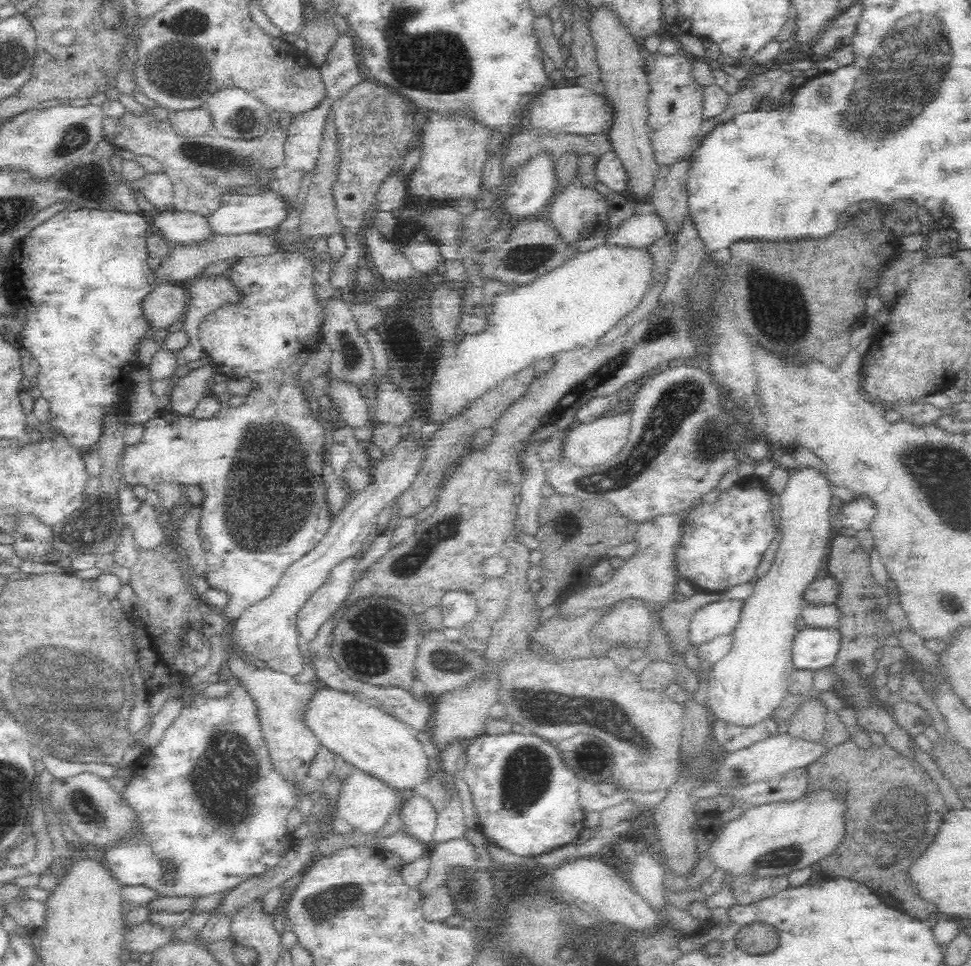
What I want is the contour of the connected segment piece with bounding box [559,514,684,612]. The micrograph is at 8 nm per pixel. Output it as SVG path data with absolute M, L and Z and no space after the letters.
M669 514L631 526L629 530L634 539L634 554L625 560L623 566L613 570L611 578L604 584L590 586L582 594L571 591L568 598L560 604L559 611L582 612L588 606L602 606L626 599L666 603L675 591L679 578L675 570L675 548L682 536L683 521L682 516Z

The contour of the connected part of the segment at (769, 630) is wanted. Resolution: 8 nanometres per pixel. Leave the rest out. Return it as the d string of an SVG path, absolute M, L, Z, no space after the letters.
M795 466L789 470L788 482L779 495L780 516L783 538L775 559L767 573L753 581L753 593L747 598L740 622L734 634L732 650L720 661L713 663L708 675L708 693L706 703L710 708L713 719L729 720L738 724L752 724L770 714L786 697L789 692L789 677L795 666L792 659L792 646L799 632L796 625L800 619L802 604L805 602L804 593L815 579L820 570L821 560L824 560L828 540L832 534L830 528L830 508L832 496L835 495L830 486L828 475L820 472L816 466Z

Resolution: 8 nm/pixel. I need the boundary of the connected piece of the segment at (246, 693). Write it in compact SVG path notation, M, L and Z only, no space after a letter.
M234 676L232 680L226 680L226 683L230 690L222 698L206 698L202 693L192 698L191 702L188 705L184 705L180 714L163 732L158 744L145 750L138 757L138 760L131 765L136 775L126 785L123 795L128 798L127 801L137 810L141 828L143 828L143 832L146 832L146 840L118 843L105 854L106 862L108 862L107 869L122 885L147 886L158 890L165 896L207 896L224 890L231 890L246 878L270 870L270 868L280 863L283 854L288 852L293 838L290 837L290 830L287 828L287 816L290 809L299 804L299 798L293 792L296 786L290 787L290 785L286 785L282 778L278 777L272 764L270 764L268 749L261 731L261 722L257 711L258 705L254 701L250 689L246 687L246 682L243 682L243 678Z

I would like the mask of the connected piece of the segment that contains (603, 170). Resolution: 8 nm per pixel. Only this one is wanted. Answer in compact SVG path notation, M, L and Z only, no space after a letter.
M608 152L597 158L595 163L595 176L597 181L611 188L613 191L630 190L630 173L624 167L624 161L618 157L616 152Z

